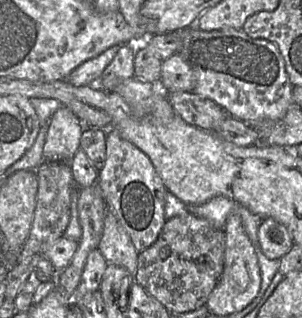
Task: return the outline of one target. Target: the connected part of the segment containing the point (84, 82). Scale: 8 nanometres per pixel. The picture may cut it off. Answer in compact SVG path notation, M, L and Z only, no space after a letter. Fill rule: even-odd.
M114 45L97 57L90 59L71 72L67 80L73 86L98 86L104 70L112 62L120 49L120 45Z

